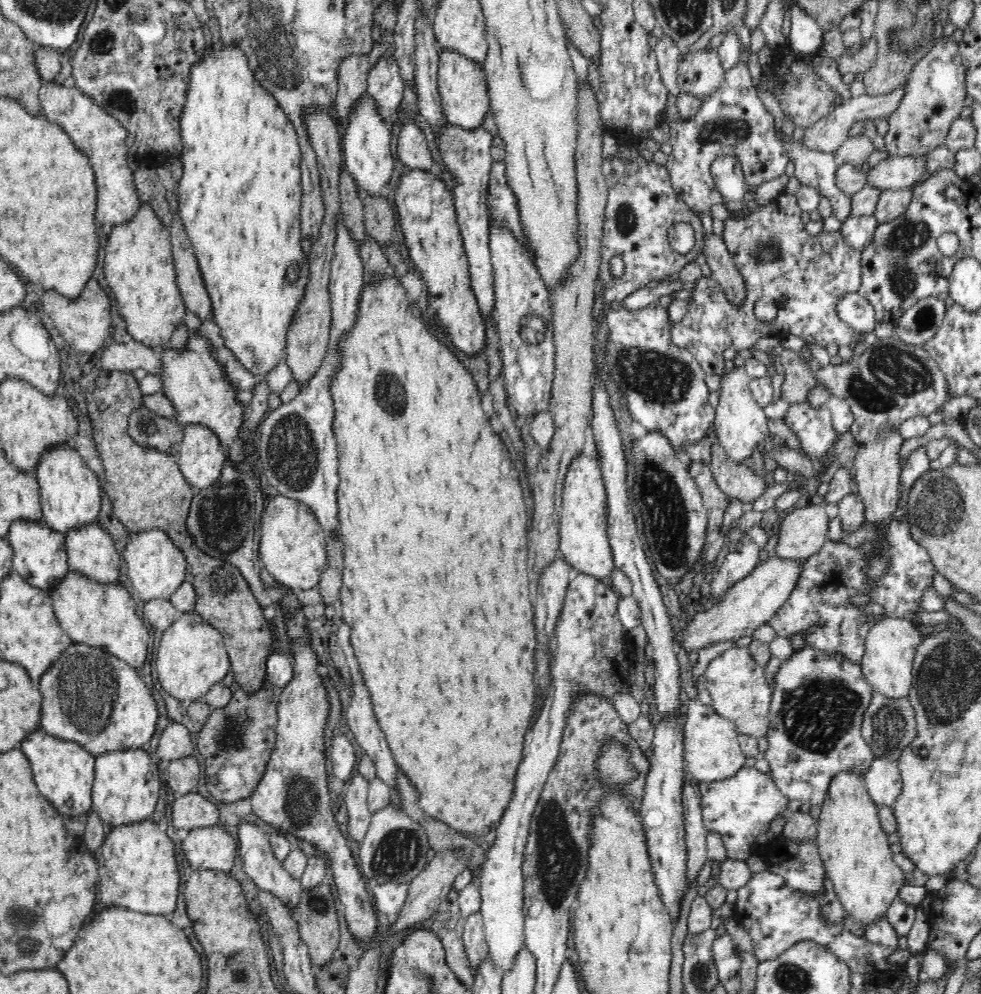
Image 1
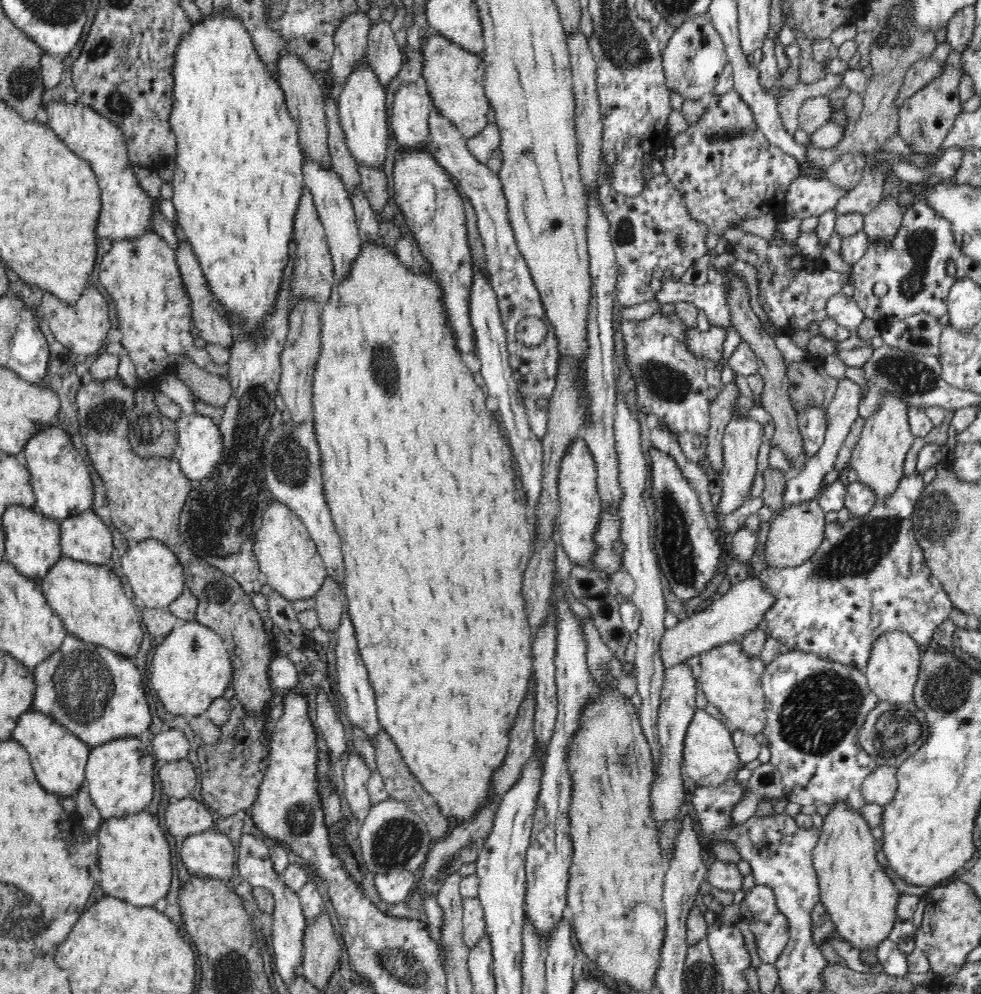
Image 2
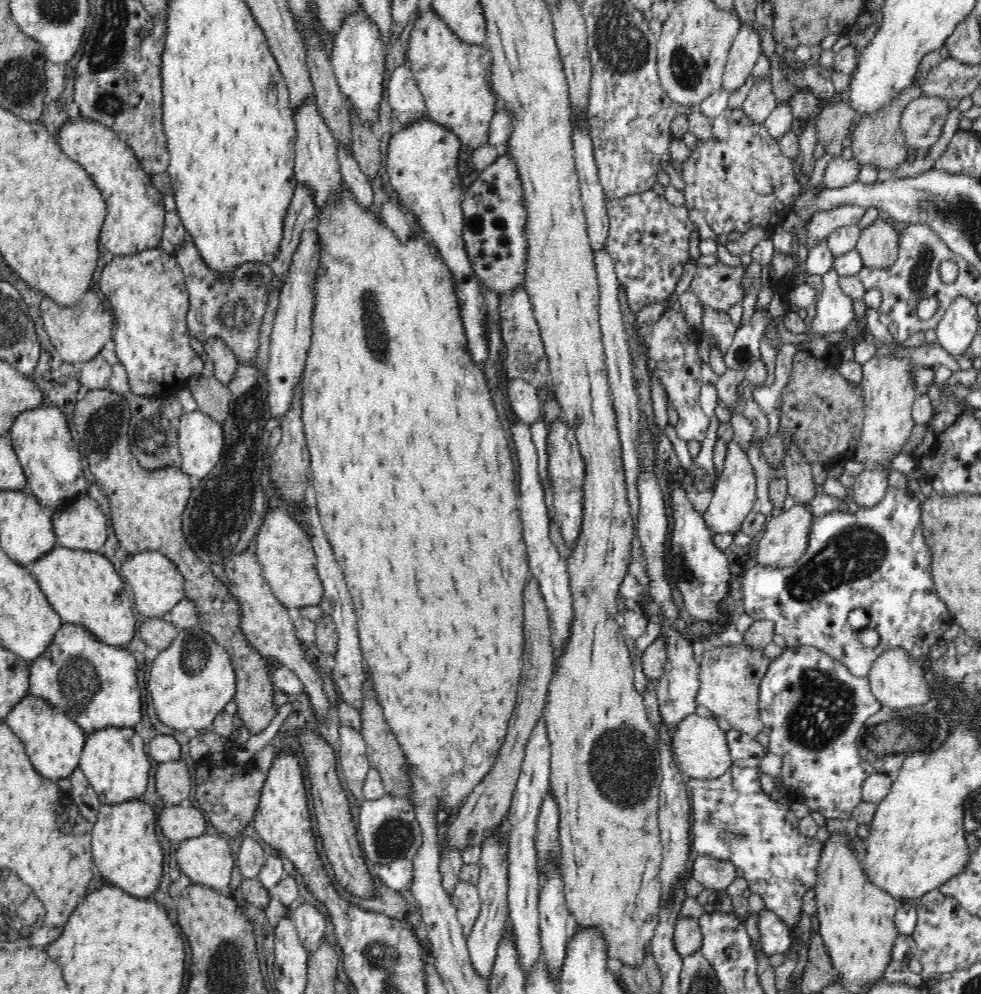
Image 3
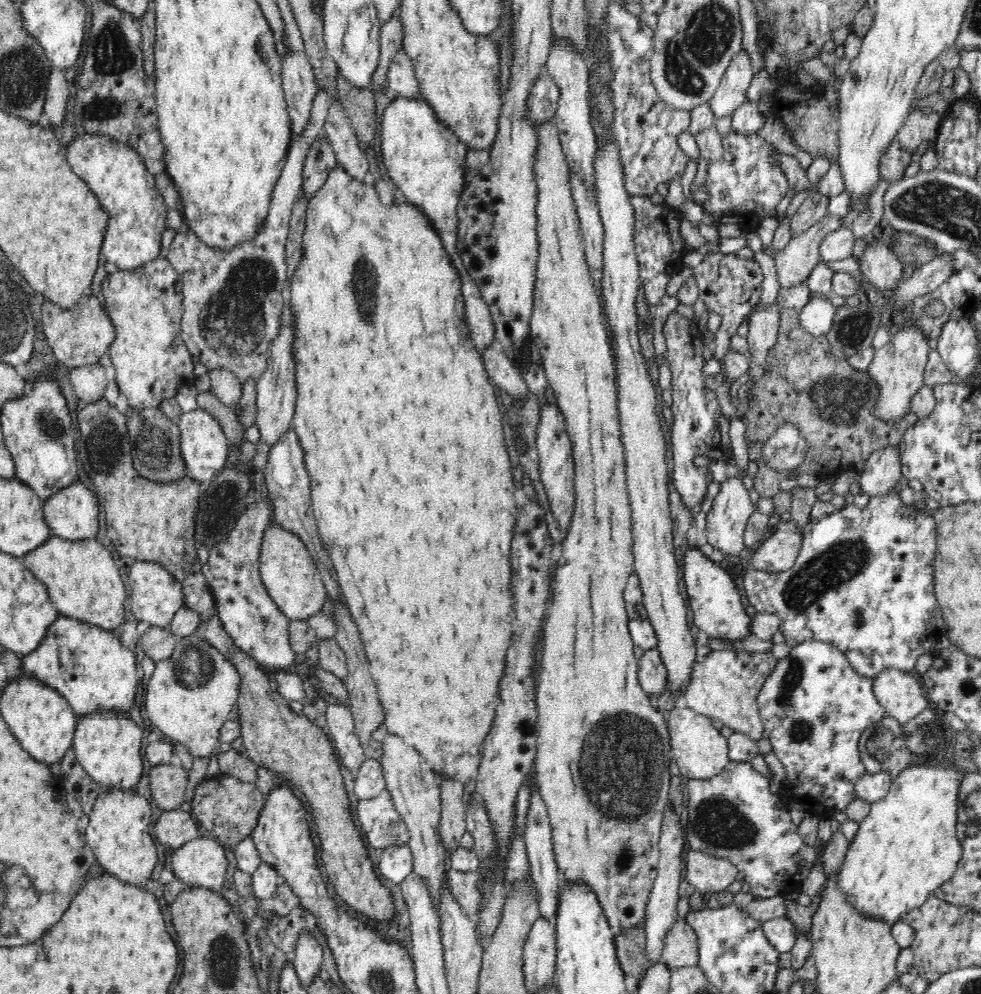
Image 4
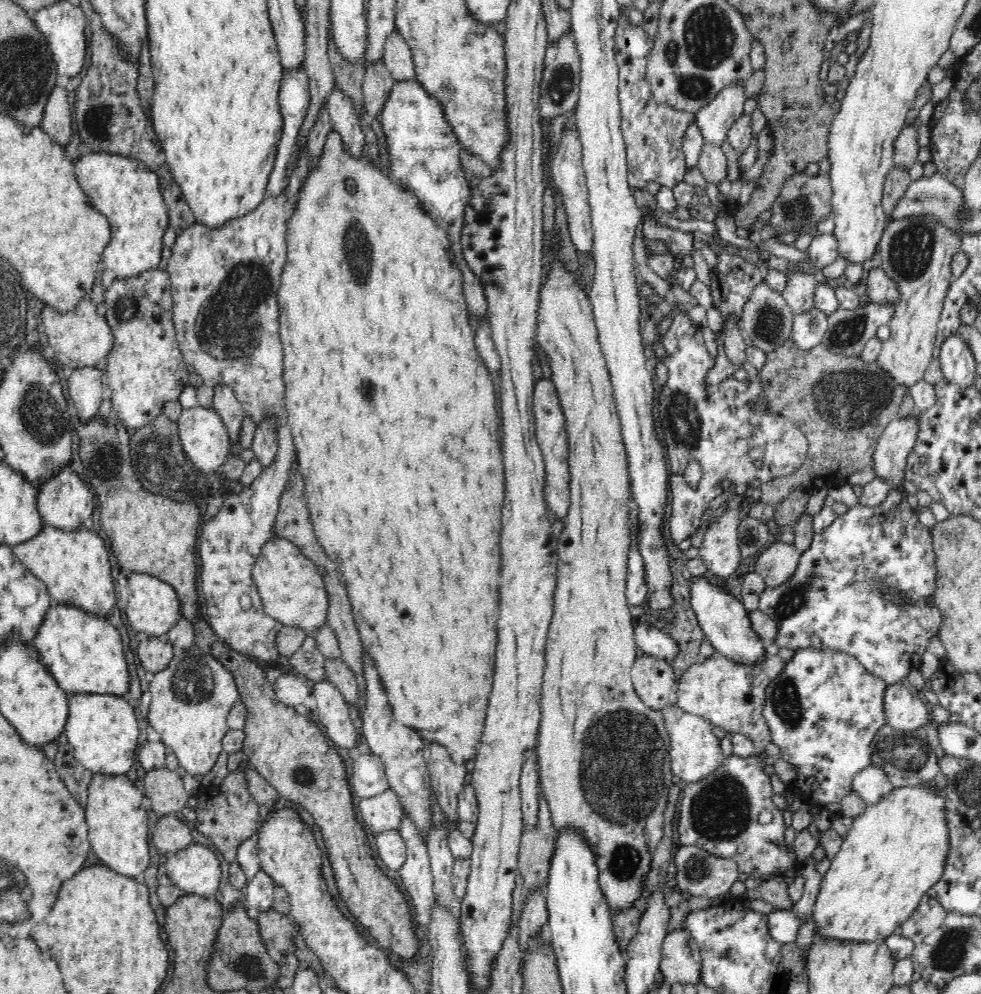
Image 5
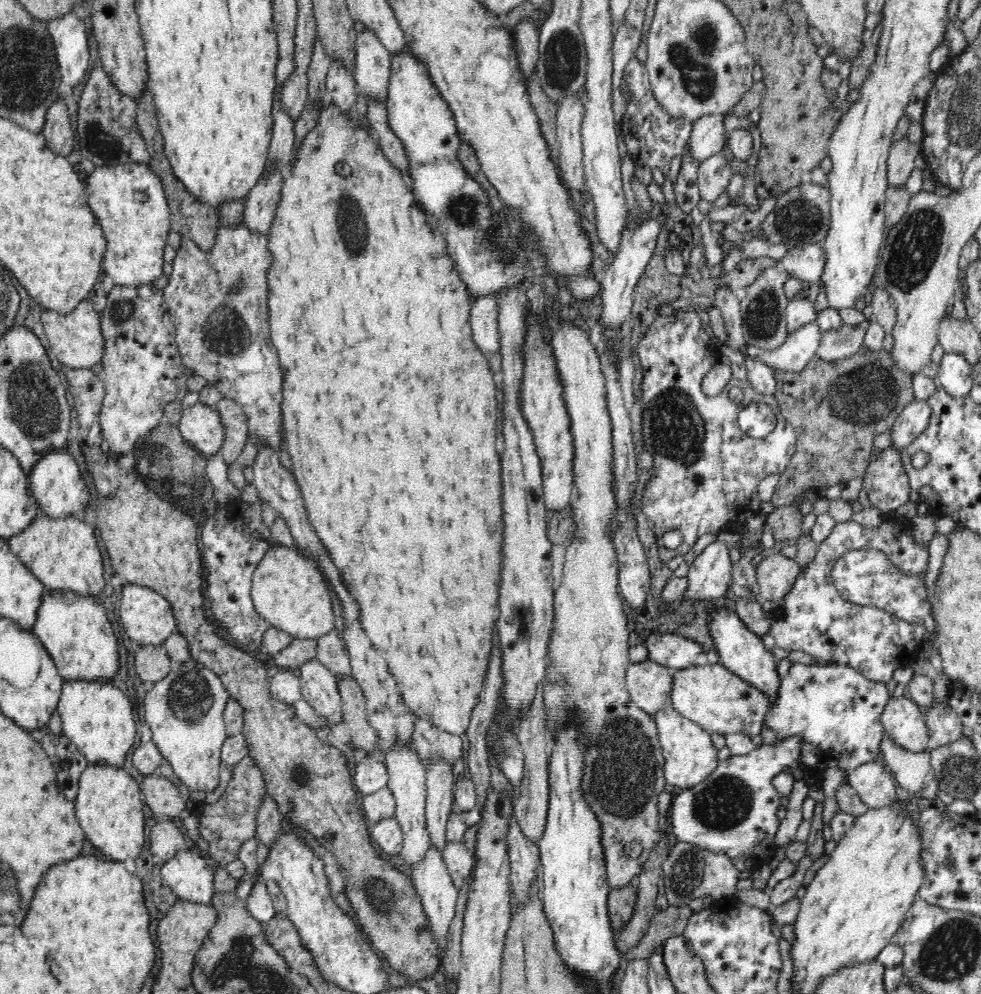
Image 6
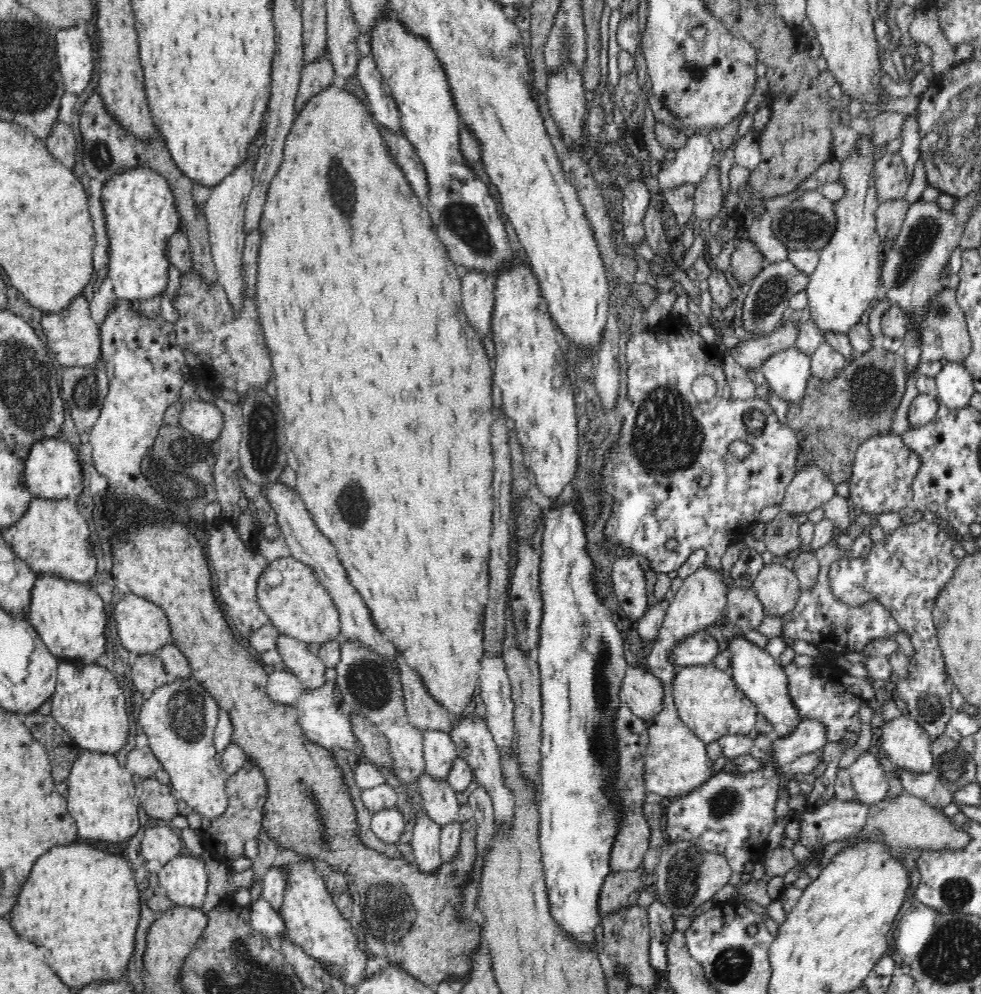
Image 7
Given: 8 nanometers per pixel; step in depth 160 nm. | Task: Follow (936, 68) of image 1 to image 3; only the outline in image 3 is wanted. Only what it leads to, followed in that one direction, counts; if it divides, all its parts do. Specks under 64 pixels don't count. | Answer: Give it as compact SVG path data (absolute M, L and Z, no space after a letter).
M922 96L911 100L903 108L900 120L907 146L930 149L942 134L952 102L939 96Z

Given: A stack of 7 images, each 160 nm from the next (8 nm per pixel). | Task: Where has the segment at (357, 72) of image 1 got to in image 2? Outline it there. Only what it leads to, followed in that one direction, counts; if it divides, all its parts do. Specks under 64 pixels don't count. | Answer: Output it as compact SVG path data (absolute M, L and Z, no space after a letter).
M358 7L354 12L344 14L338 19L340 24L336 24L334 32L331 66L334 80L342 84L367 50L371 20Z

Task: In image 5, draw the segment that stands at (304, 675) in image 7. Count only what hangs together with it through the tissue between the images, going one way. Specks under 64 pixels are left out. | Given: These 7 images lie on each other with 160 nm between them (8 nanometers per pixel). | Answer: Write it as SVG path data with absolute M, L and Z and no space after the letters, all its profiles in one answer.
M324 676L314 681L309 690L317 702L318 720L322 722L323 731L342 748L349 748L353 753L363 749L356 743L356 730L350 715L350 706L342 693Z

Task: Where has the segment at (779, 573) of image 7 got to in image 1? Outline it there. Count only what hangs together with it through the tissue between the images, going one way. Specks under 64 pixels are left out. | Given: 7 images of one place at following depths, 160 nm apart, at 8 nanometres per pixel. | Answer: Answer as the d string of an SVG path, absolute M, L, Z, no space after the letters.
M813 504L792 508L785 515L778 532L775 556L804 561L826 542L830 518L824 506Z

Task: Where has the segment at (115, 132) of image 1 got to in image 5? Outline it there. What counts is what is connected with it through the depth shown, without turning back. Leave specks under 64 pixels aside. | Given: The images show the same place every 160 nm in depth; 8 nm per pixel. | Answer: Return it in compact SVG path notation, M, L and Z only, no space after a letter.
M90 153L81 156L75 163L76 177L81 189L88 196L90 204L96 206L108 219L111 239L102 255L104 268L116 272L118 279L135 277L141 272L158 269L162 256L162 238L169 226L169 212L159 187L159 177L155 171L140 158L131 159L126 156L106 153Z

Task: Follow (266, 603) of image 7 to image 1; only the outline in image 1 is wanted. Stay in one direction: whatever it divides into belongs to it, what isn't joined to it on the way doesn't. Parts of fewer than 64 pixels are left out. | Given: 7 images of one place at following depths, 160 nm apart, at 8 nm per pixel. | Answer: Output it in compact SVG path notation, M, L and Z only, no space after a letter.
M272 493L262 514L258 554L263 567L277 583L295 592L314 589L327 565L326 534L309 505Z

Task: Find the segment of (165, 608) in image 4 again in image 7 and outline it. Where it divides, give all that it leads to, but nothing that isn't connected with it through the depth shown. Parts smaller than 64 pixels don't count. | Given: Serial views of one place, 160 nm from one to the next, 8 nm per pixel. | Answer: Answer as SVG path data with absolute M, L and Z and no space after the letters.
M134 593L120 595L114 602L113 614L121 644L129 653L136 652L140 657L157 655L164 645L173 642L166 613L158 605L141 596L136 596Z

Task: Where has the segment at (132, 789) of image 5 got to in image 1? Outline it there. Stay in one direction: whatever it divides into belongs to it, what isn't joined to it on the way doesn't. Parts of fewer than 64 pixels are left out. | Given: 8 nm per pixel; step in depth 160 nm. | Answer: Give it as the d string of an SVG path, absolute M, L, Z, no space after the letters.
M152 818L141 823L107 827L97 855L102 904L106 907L126 907L142 914L172 915L180 890L176 852L172 840Z

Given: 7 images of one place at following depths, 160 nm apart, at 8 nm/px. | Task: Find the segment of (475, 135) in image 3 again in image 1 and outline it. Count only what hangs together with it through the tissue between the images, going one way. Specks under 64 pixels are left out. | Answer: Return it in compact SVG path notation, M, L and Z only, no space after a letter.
M443 48L438 56L437 83L448 123L470 131L482 127L490 104L482 63L475 63L463 54Z

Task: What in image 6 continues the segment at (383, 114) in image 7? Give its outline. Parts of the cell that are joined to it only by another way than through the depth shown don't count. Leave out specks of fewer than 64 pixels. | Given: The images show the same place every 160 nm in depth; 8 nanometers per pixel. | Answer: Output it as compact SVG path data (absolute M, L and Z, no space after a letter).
M370 30L357 36L354 48L354 75L358 91L367 100L385 106L388 96L390 51L379 42Z

